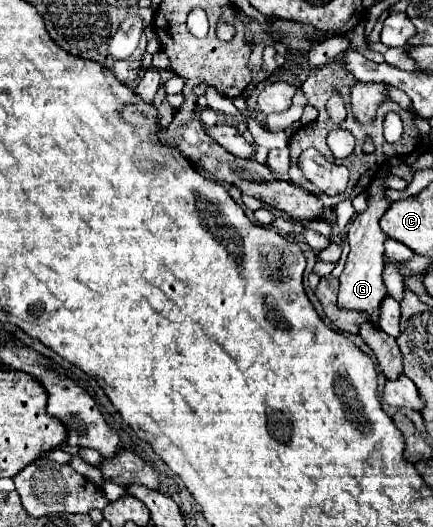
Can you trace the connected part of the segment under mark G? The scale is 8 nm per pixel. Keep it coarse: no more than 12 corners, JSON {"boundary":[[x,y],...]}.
{"boundary":[[383,175],[349,229],[337,305],[379,329],[383,283]]}

